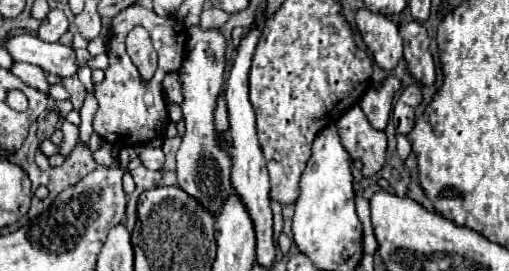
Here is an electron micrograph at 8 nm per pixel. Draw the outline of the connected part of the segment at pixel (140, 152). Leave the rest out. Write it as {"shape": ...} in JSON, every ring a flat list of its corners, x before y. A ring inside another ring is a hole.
{"shape":[[150,143,136,145,134,151,136,151,136,155,140,157,140,161,142,161,142,165,144,165,146,169,152,169,152,171,162,169,162,165,164,165,164,153,158,151,156,147,152,147]]}

